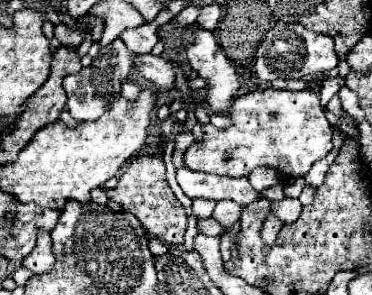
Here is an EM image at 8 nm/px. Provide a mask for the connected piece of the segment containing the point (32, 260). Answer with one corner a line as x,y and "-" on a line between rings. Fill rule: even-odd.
39,230
37,244
31,250
31,254
23,260
23,268
29,268
33,274
45,274
55,264
53,252
51,252
51,232

